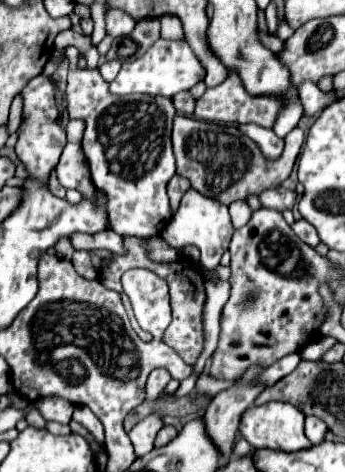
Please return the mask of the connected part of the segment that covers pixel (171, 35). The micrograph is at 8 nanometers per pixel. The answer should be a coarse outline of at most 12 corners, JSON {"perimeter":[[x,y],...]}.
{"perimeter":[[162,16],[161,38],[184,40],[179,18]]}

